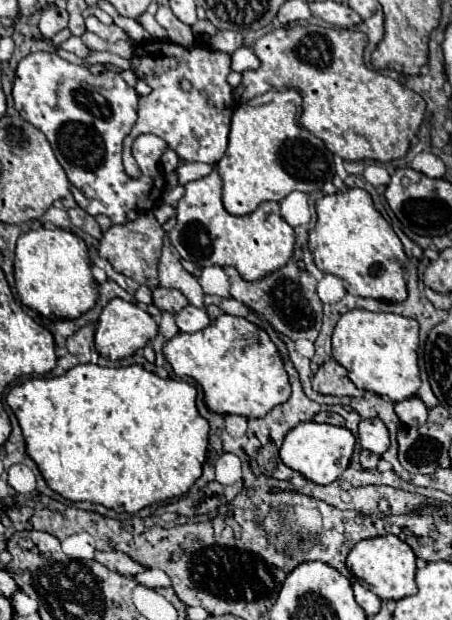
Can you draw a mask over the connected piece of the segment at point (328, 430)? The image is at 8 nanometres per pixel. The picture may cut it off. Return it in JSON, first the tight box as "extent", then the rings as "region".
{"extent":[279,422,355,486],"region":[[[303,422],[285,436],[283,446],[279,450],[279,458],[285,466],[303,474],[307,480],[327,486],[327,484],[335,482],[343,474],[343,470],[349,466],[353,446],[355,446],[355,436],[343,426]]]}

